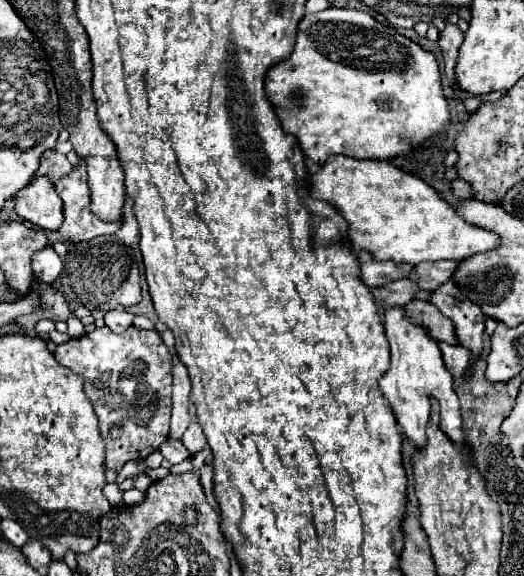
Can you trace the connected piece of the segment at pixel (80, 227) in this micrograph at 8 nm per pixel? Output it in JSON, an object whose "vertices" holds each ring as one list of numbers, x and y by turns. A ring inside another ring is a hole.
{"vertices":[[80,159,80,163,56,183,56,193,64,201,64,223,58,229,64,241,78,243,98,235,112,235,124,223,124,217,118,221,102,221,90,211,90,189,86,179,86,163]]}

